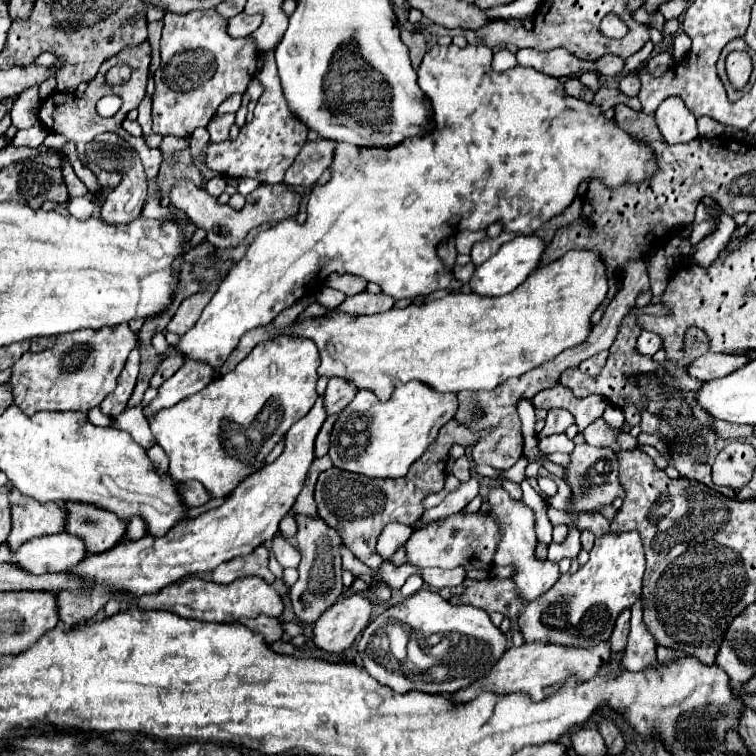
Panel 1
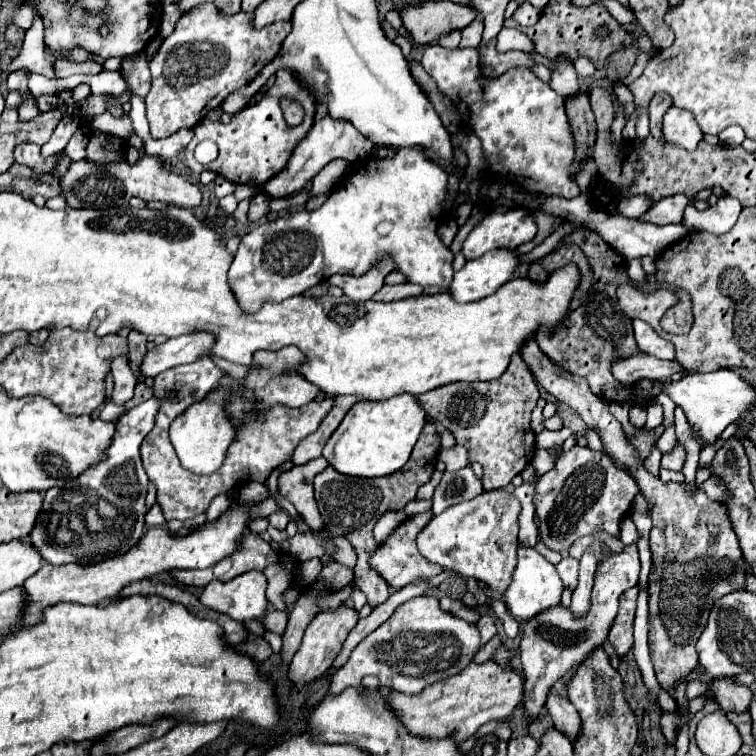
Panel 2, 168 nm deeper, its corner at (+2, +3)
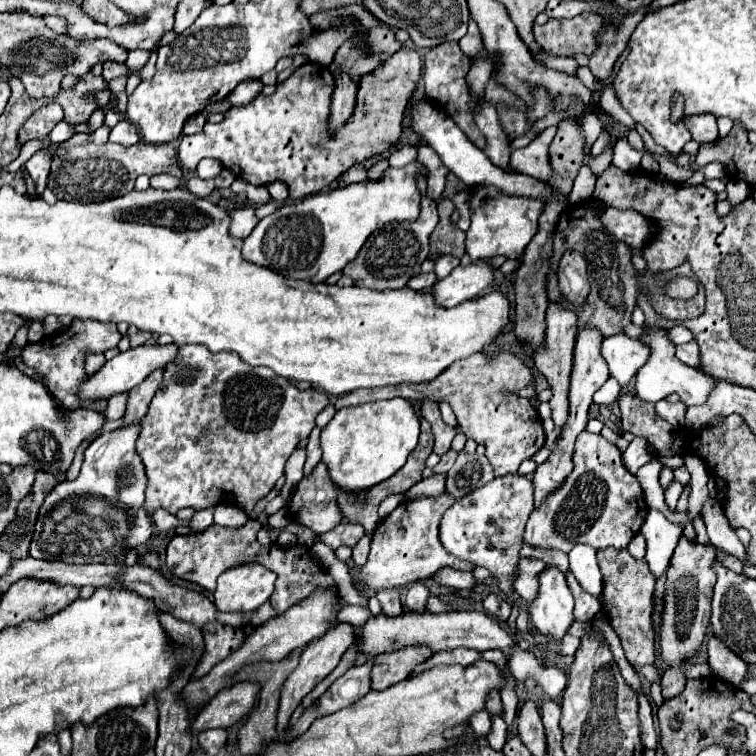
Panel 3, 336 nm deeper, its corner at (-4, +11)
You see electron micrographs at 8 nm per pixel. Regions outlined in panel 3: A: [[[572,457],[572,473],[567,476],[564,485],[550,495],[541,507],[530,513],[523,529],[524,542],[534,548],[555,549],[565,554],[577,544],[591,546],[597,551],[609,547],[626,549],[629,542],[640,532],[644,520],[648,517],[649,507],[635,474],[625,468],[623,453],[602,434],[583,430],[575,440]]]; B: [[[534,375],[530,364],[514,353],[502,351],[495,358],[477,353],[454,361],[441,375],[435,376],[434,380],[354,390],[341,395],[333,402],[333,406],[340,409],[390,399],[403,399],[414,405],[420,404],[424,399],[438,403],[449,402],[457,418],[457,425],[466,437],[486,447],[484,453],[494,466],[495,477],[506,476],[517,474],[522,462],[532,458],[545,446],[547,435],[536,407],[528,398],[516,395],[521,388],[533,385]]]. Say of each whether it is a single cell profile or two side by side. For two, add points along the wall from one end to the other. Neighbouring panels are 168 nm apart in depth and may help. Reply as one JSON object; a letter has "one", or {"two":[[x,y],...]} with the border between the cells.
{"A":"one","B":"one"}

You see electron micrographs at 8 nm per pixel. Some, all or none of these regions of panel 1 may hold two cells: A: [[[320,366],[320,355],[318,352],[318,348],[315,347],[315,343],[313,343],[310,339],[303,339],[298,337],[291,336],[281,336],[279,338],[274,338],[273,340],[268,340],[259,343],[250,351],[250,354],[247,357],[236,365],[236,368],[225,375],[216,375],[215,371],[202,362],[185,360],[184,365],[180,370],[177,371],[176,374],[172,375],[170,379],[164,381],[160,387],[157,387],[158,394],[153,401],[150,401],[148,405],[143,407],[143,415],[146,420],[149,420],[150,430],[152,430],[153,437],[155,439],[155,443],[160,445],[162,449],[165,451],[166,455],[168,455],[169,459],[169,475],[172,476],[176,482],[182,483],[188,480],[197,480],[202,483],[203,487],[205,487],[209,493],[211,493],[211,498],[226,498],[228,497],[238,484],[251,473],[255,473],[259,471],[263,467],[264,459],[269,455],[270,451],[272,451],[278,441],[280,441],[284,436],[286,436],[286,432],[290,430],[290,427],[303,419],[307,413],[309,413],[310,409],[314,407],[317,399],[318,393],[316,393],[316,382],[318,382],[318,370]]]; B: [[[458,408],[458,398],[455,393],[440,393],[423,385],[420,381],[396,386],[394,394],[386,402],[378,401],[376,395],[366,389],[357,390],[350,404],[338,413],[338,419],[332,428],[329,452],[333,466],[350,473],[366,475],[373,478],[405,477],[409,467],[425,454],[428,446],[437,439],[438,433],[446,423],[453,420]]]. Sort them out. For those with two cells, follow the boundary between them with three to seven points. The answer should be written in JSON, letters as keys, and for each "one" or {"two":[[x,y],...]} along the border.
{"A":{"two":[[215,374],[200,390],[190,394],[174,405],[162,408],[149,420]]},"B":"one"}

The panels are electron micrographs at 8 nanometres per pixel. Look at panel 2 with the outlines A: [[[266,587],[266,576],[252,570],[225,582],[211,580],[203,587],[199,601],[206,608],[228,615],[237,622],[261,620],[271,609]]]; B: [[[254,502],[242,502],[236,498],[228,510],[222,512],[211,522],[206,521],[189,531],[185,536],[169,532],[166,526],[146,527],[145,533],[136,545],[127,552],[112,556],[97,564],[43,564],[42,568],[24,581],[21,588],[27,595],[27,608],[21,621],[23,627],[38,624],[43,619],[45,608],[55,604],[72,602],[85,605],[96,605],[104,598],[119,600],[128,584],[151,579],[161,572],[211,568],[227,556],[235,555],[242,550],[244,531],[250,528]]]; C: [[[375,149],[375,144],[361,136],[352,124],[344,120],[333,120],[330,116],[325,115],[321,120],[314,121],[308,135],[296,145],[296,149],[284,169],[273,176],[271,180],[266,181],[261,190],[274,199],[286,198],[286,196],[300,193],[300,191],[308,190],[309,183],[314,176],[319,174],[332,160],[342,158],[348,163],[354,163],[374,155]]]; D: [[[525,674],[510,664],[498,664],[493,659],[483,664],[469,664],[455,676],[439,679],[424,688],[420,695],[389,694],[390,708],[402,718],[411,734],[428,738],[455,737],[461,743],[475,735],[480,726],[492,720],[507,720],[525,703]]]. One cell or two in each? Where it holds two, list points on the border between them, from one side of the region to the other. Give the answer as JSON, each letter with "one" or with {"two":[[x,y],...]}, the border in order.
{"A":"one","B":"one","C":"one","D":"one"}

